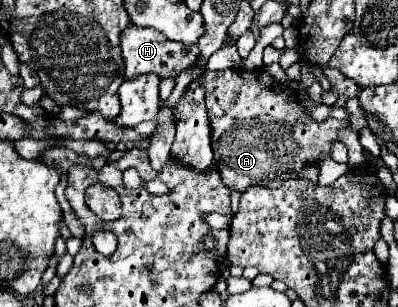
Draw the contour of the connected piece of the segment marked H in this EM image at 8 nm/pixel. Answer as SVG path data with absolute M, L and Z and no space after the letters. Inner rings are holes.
M129 24L121 32L121 50L123 50L123 62L125 62L125 78L135 78L135 76L149 74L149 72L155 72L159 76L181 74L183 70L195 64L195 58L199 52L197 46L183 46L181 42L171 42L159 30L139 28L133 24Z

